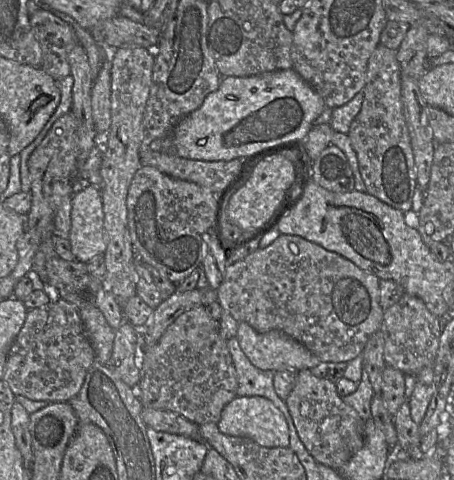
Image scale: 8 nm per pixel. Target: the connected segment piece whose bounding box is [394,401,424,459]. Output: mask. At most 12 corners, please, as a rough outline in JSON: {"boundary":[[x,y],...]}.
{"boundary":[[409,401],[394,416],[398,446],[420,459],[419,426]]}

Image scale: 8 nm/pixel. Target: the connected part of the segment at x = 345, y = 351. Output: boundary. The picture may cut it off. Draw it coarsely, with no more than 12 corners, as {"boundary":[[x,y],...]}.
{"boundary":[[280,234],[227,265],[217,300],[321,362],[381,328],[375,274]]}

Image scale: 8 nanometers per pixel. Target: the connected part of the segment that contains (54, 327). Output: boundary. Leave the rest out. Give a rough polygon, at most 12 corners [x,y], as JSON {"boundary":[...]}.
{"boundary":[[51,293],[28,310],[3,381],[68,402],[95,353],[79,309]]}

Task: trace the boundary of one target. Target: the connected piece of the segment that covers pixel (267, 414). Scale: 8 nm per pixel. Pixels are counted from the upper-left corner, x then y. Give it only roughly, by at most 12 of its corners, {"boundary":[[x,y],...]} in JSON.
{"boundary":[[261,396],[235,397],[217,426],[263,447],[289,447],[283,414]]}

